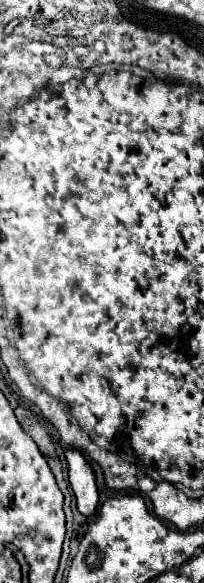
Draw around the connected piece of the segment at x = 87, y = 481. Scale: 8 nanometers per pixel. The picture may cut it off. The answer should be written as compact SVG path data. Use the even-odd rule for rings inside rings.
M68 450L66 460L68 460L68 480L76 494L78 510L84 516L94 516L98 508L98 488L96 488L94 472L88 460L84 458L84 454L78 450Z

